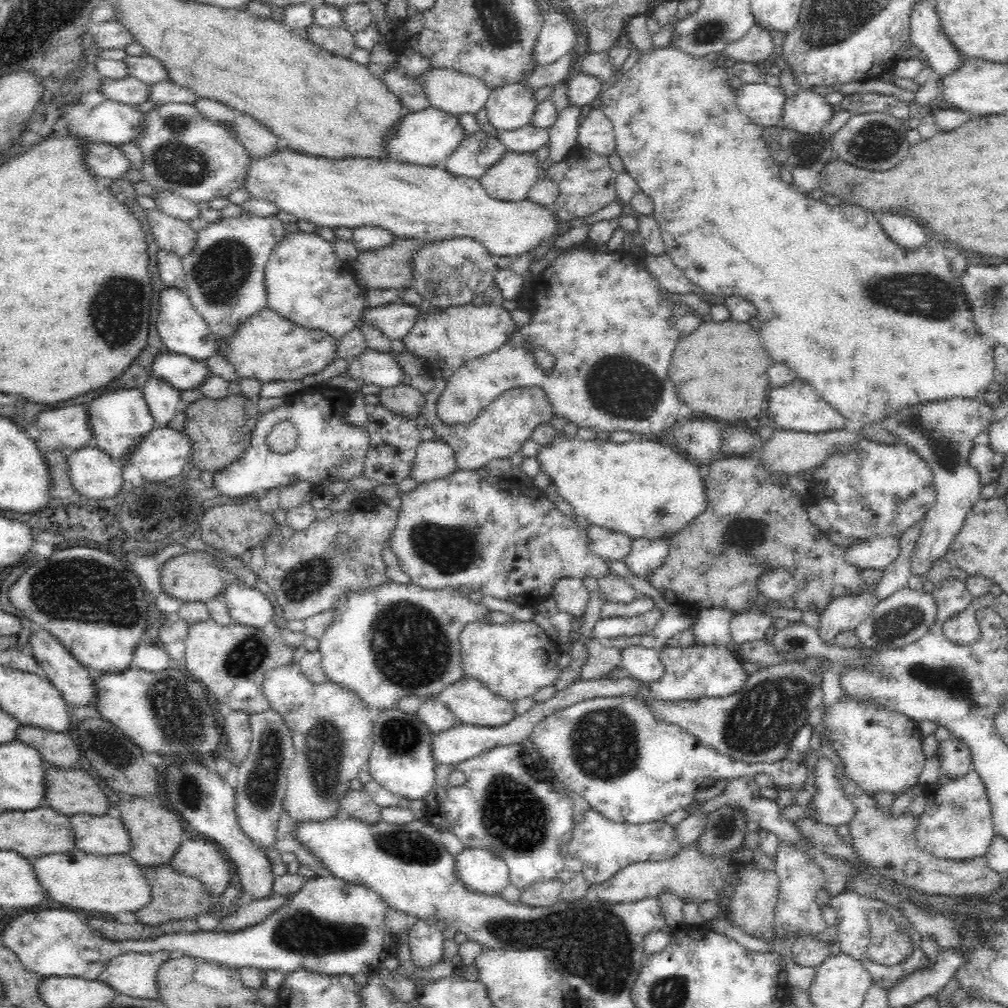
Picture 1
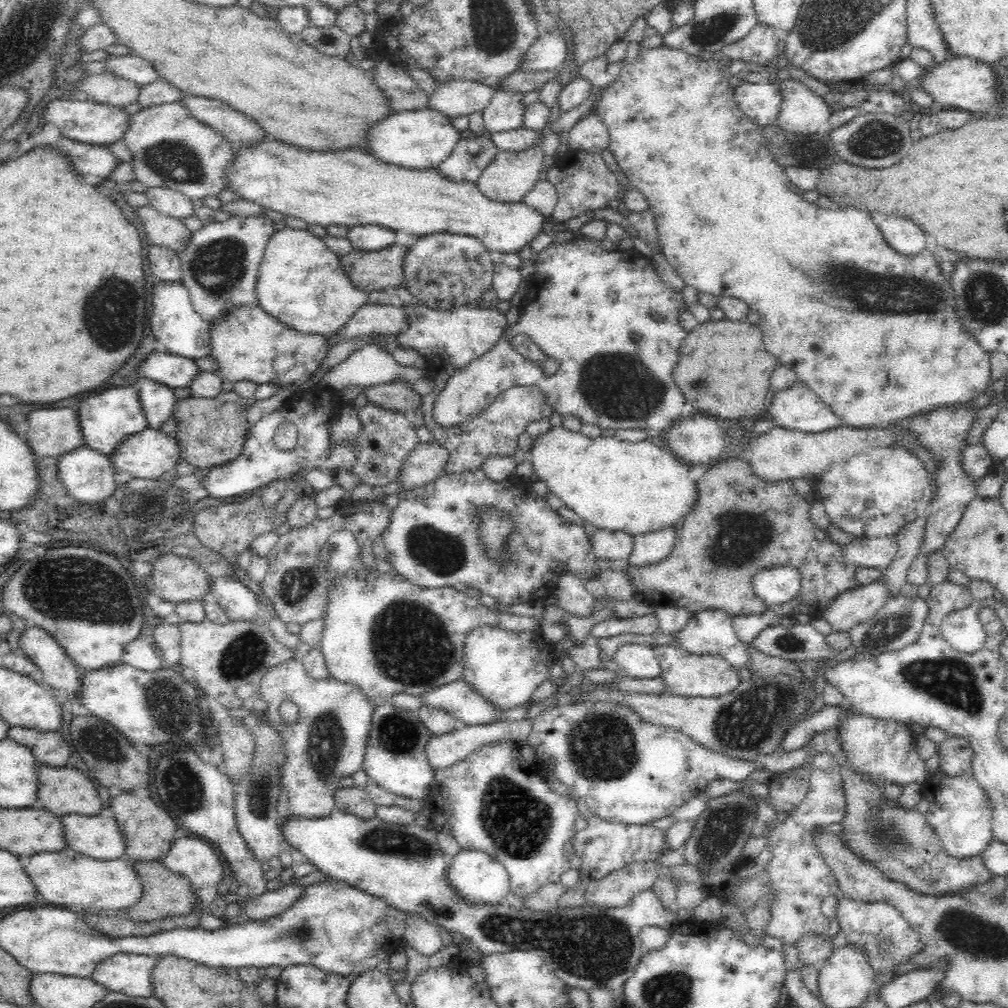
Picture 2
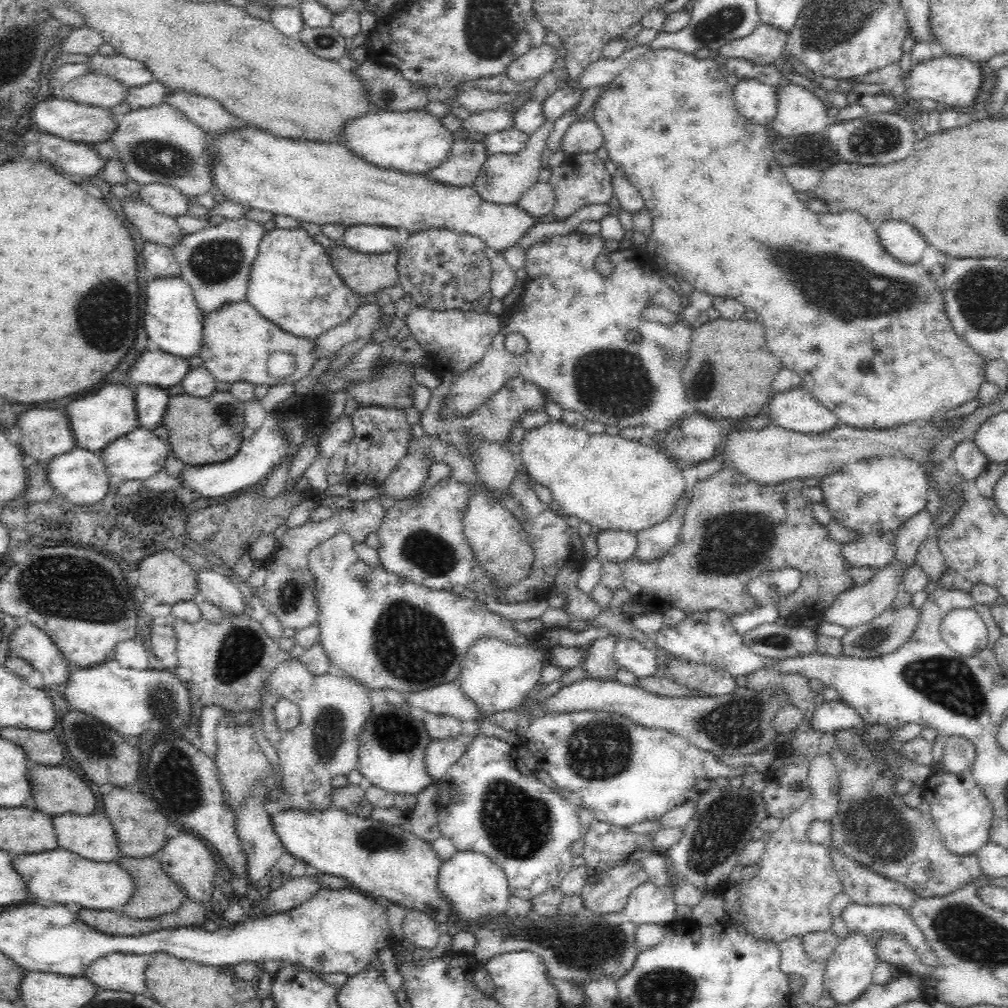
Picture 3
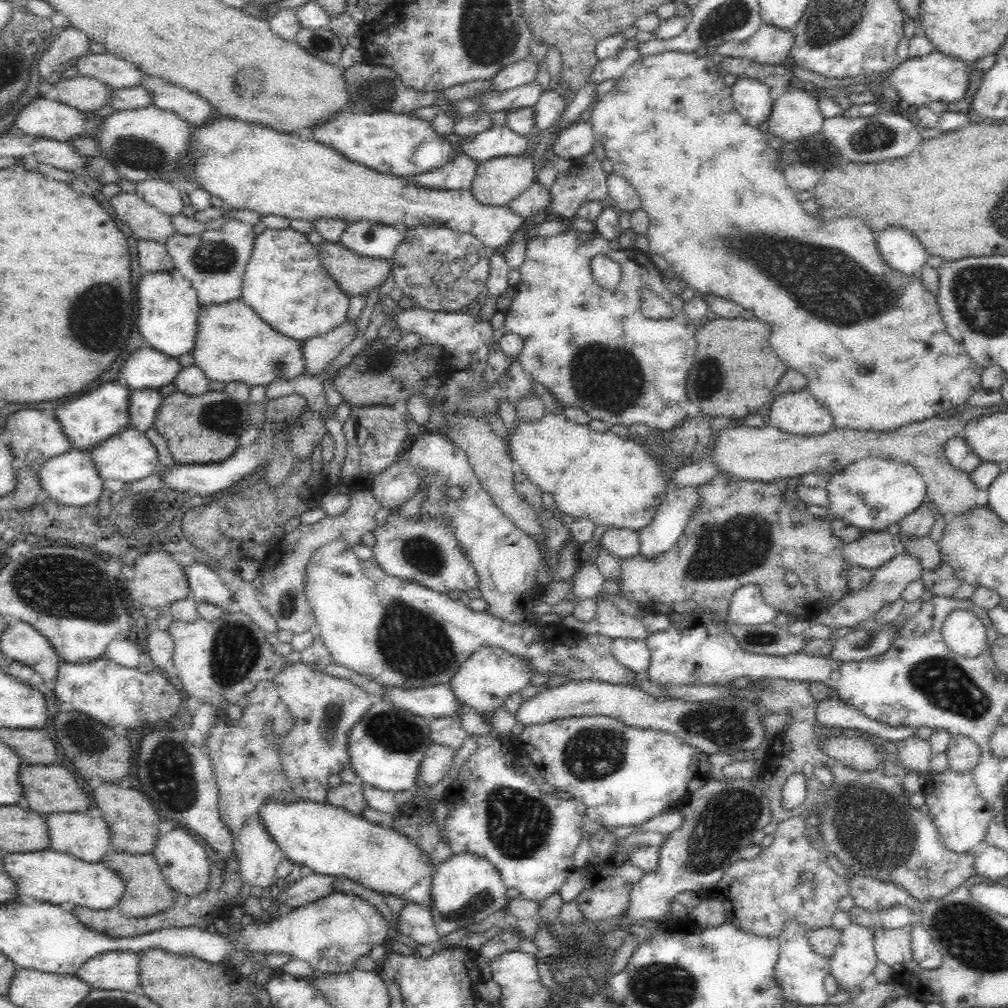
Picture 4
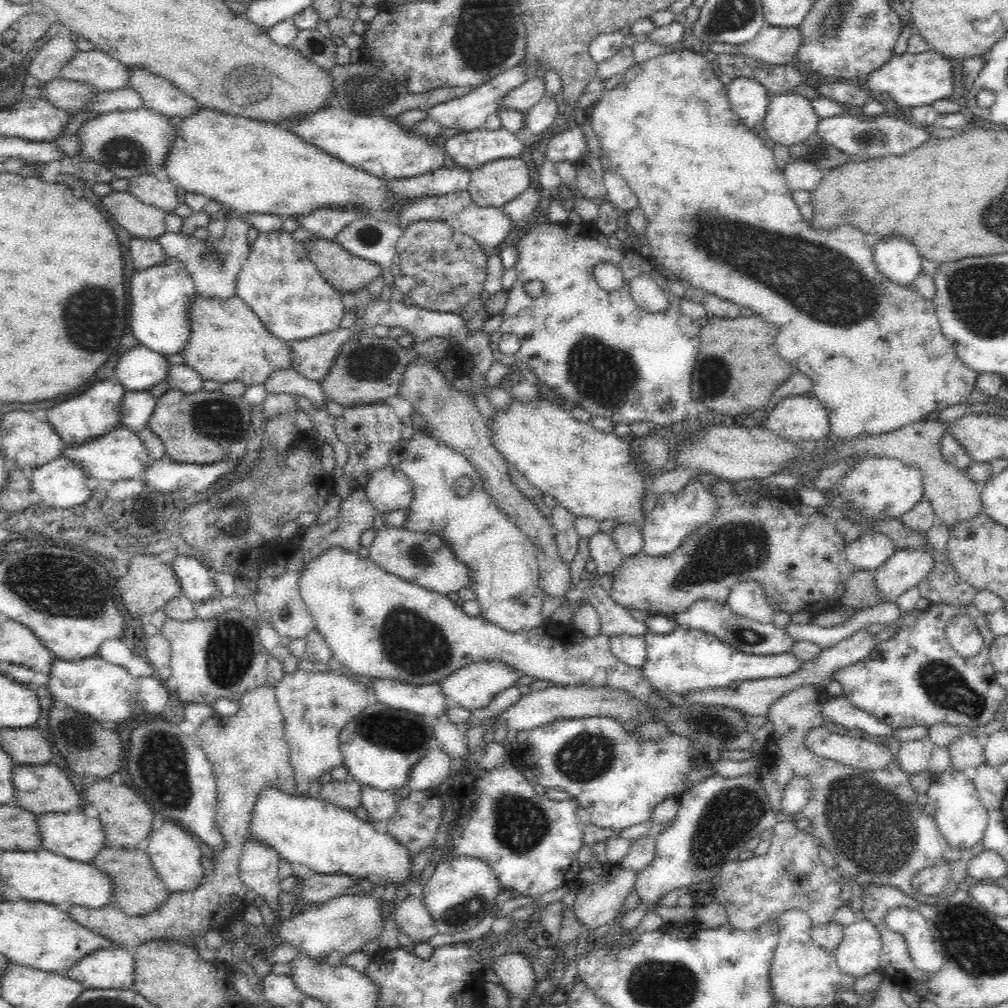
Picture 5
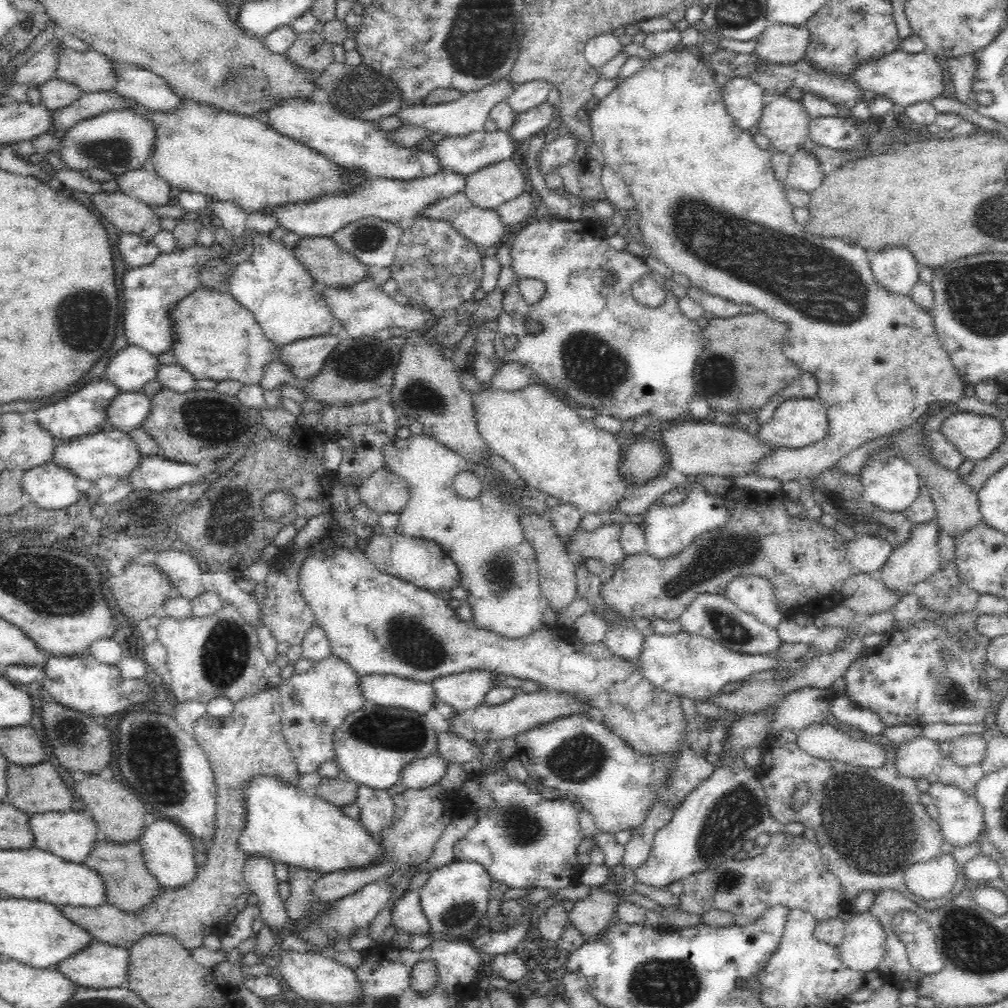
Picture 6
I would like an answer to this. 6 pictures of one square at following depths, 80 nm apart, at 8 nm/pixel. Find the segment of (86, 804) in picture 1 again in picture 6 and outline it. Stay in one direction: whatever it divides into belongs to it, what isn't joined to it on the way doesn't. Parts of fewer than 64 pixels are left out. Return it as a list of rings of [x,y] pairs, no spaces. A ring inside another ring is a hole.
[[[50,759],[29,766],[10,763],[7,767],[6,785],[7,794],[1,802],[8,803],[22,812],[34,814],[50,811],[64,812],[74,809],[76,796],[60,778],[58,770],[54,770]]]

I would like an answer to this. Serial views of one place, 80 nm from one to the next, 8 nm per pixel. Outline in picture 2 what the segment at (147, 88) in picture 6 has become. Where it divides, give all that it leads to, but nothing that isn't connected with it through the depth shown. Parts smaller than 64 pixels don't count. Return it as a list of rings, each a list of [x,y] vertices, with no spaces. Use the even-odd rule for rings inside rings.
[[[184,93],[176,101],[188,109],[190,117],[214,129],[235,146],[256,144],[258,140],[270,137],[254,119],[234,110],[220,99]]]

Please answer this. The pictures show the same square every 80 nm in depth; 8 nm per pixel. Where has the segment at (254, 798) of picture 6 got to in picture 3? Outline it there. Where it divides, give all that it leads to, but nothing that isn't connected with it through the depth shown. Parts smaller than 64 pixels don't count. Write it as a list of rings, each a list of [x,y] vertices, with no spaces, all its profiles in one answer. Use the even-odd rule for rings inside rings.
[[[334,806],[322,810],[302,810],[289,807],[270,813],[270,815],[274,831],[283,844],[285,852],[305,862],[311,872],[323,872],[346,878],[348,882],[354,884],[356,890],[360,889],[361,893],[386,898],[392,903],[404,906],[407,910],[419,910],[437,923],[448,920],[451,906],[448,900],[439,896],[436,886],[438,870],[443,860],[436,855],[433,845],[417,838],[408,826],[388,825],[372,820],[370,817],[350,814]]]

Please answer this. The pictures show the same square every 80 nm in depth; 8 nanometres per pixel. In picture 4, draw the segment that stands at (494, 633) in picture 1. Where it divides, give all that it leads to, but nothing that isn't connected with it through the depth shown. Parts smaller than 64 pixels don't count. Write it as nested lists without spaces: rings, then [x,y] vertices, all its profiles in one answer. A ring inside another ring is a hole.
[[[482,647],[461,664],[458,672],[450,678],[448,687],[452,689],[458,701],[482,715],[494,713],[496,708],[504,706],[506,696],[522,690],[532,676],[534,671],[530,669],[526,659],[510,655],[498,647]]]

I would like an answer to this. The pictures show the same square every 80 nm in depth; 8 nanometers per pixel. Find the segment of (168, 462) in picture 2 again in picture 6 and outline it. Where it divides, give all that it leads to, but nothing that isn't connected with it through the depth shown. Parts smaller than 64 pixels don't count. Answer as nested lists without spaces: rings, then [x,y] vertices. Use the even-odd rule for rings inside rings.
[[[106,427],[94,434],[85,434],[70,440],[57,441],[54,446],[52,461],[62,469],[70,471],[76,478],[86,478],[93,481],[100,476],[116,476],[124,479],[138,466],[140,452],[136,448],[136,443],[128,433]]]

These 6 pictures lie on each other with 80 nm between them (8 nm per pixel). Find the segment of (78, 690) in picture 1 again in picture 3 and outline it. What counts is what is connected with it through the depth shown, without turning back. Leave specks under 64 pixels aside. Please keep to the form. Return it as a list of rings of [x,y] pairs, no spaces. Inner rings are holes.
[[[26,623],[18,626],[10,638],[8,638],[8,647],[12,651],[13,656],[22,658],[22,660],[30,663],[34,670],[42,673],[44,684],[62,685],[68,680],[68,666],[70,662],[64,658],[60,649],[52,642],[52,639],[40,628],[35,627],[33,624]]]

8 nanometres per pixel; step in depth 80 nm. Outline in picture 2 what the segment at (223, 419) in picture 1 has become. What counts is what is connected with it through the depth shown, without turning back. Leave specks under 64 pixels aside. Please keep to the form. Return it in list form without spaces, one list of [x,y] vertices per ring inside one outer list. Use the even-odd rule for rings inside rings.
[[[221,391],[214,398],[191,395],[177,399],[172,406],[172,419],[176,423],[174,439],[178,441],[180,458],[197,468],[197,472],[212,466],[222,466],[236,458],[244,448],[249,424],[247,422],[245,398],[234,391]]]

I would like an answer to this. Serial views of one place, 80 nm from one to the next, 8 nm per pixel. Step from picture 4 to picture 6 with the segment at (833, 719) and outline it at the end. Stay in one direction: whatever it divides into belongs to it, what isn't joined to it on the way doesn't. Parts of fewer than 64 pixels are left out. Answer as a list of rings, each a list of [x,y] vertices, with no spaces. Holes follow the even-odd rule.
[[[836,695],[831,702],[830,710],[840,723],[847,724],[856,730],[861,730],[866,734],[882,734],[885,724],[876,712],[862,708],[857,702],[854,702],[848,695]]]

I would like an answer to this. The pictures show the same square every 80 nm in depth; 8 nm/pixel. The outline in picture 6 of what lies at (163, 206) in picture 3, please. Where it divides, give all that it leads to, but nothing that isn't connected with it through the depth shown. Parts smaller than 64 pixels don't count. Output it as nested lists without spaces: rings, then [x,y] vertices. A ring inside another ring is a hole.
[[[142,167],[113,174],[112,179],[116,181],[116,190],[137,198],[150,207],[171,203],[168,195],[171,186],[157,174]]]

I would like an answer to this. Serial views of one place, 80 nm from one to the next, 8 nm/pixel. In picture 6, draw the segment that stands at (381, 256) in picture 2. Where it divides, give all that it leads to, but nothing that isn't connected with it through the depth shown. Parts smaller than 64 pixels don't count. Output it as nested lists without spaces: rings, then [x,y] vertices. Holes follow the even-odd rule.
[[[302,237],[292,248],[292,253],[298,259],[298,263],[302,263],[306,267],[309,276],[316,283],[321,283],[326,287],[353,286],[374,270],[368,265],[362,264],[356,257],[338,248],[338,245],[336,245],[332,237]]]

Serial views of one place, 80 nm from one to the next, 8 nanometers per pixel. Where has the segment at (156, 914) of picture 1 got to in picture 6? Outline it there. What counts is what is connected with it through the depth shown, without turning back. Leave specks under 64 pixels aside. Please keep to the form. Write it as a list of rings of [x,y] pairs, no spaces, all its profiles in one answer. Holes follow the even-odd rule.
[[[96,841],[86,854],[84,865],[98,873],[105,888],[106,903],[126,912],[136,912],[146,907],[162,888],[144,865],[142,849],[137,841],[106,842]]]

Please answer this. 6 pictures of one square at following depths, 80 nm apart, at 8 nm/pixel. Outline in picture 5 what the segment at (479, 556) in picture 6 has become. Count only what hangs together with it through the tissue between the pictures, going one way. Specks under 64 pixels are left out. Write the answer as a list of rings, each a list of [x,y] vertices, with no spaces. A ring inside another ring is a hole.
[[[425,430],[414,432],[410,440],[401,438],[394,446],[390,446],[388,462],[394,469],[402,471],[413,484],[413,501],[406,508],[408,514],[402,527],[408,531],[438,535],[450,545],[456,558],[468,567],[471,579],[468,587],[476,595],[478,615],[484,618],[484,621],[494,623],[499,629],[512,633],[530,630],[546,622],[541,615],[545,594],[538,586],[540,573],[536,547],[515,522],[497,507],[484,488],[482,476],[470,461]],[[460,476],[467,476],[473,482],[473,489],[469,495],[460,496],[454,489],[455,482]]]

